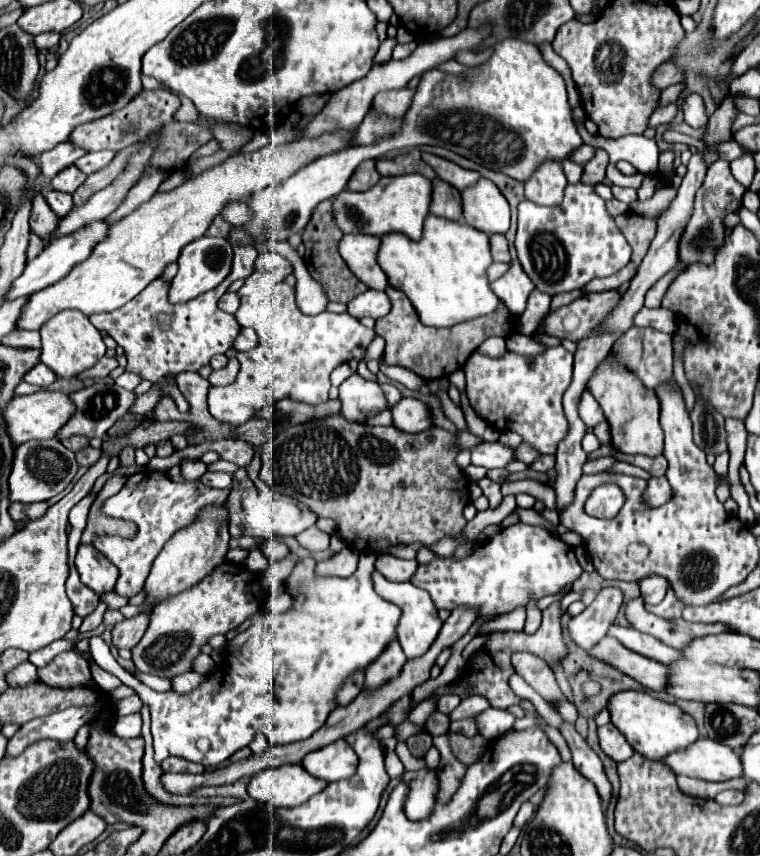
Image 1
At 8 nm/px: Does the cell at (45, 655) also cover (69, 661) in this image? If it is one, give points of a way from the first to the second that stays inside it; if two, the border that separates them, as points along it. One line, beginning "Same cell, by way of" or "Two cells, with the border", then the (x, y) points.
Two cells, with the border (38, 669), (47, 666), (47, 664), (49, 664), (49, 662), (51, 662), (53, 658), (56, 658), (59, 654), (62, 654), (63, 652), (77, 651)

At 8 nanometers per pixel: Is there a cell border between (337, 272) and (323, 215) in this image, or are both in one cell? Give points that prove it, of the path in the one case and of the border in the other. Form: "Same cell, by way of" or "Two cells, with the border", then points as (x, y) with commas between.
Same cell, by way of (331, 244)

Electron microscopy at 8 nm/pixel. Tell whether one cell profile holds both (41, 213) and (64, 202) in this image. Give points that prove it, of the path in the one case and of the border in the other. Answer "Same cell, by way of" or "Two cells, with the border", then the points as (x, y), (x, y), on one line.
Two cells, with the border (43, 192), (44, 197), (47, 199), (47, 204), (49, 204), (51, 210), (55, 212), (57, 216), (60, 217)

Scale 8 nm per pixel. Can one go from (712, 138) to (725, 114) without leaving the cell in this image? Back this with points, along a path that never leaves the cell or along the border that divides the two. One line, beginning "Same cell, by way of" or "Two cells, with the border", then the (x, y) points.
Same cell, by way of (715, 135)

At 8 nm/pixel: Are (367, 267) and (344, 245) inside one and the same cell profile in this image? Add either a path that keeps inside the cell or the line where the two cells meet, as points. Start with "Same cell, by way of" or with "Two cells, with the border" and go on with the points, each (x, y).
Same cell, by way of (356, 257)

